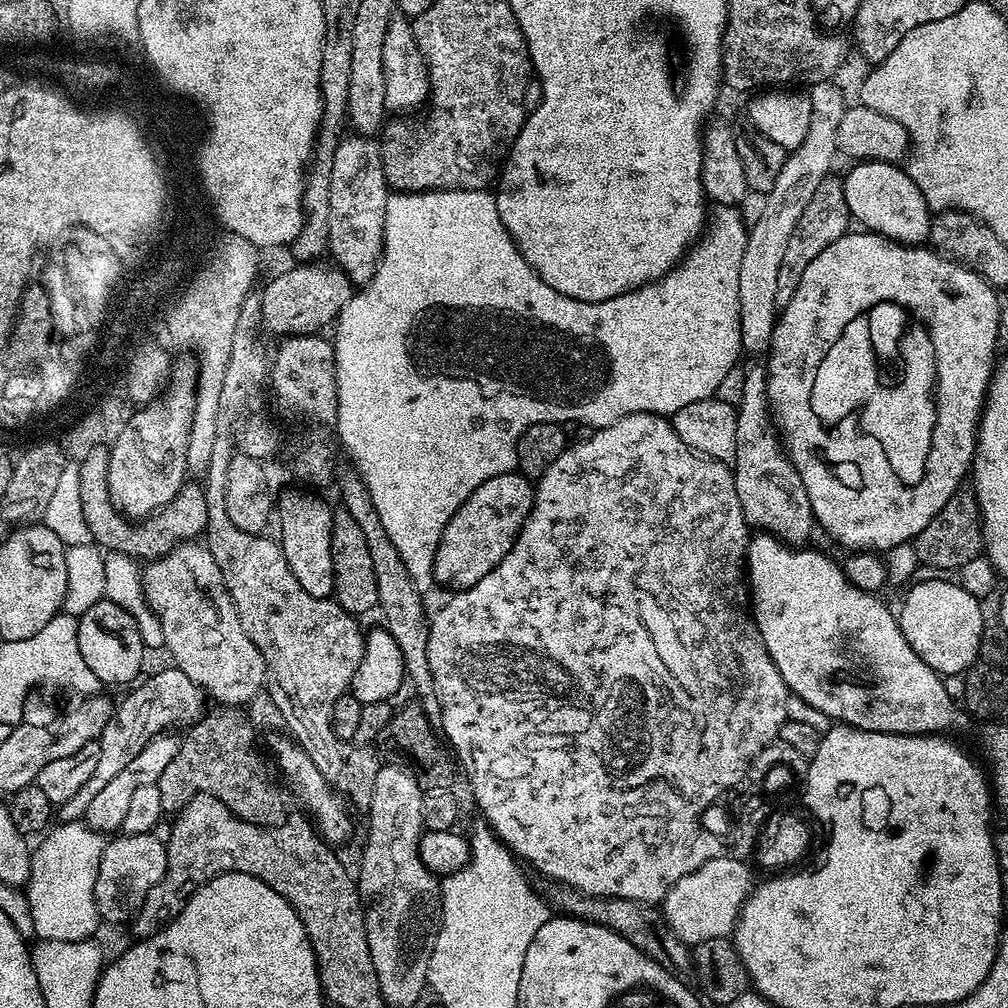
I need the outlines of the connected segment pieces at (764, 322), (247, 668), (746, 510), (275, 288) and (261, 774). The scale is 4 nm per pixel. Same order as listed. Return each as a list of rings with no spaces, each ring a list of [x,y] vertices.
[[[823,80],[811,85],[807,93],[810,98],[810,128],[806,138],[797,148],[791,149],[778,170],[774,186],[763,197],[764,209],[748,228],[748,241],[742,254],[742,266],[738,266],[738,298],[740,299],[740,346],[745,353],[763,357],[772,342],[772,331],[778,315],[778,266],[786,254],[786,242],[806,210],[806,202],[814,198],[814,190],[829,179],[832,163],[838,159],[839,127],[849,101],[844,101],[844,92],[832,80]]]
[[[187,542],[178,544],[171,552],[165,556],[158,557],[155,560],[145,563],[142,568],[142,579],[144,582],[144,597],[150,606],[150,610],[154,610],[154,614],[158,618],[158,622],[162,626],[162,638],[164,639],[163,647],[168,648],[168,652],[172,655],[171,663],[182,670],[182,674],[186,674],[186,678],[190,678],[190,682],[198,685],[204,693],[209,697],[212,696],[220,704],[248,704],[260,692],[260,687],[265,687],[266,677],[268,676],[268,667],[264,664],[262,654],[258,650],[258,646],[254,646],[254,642],[250,642],[250,638],[246,634],[246,630],[242,630],[242,622],[238,622],[238,614],[234,610],[234,602],[230,598],[230,594],[226,590],[226,582],[222,578],[222,570],[218,570],[218,564],[214,562],[214,554],[210,554],[207,546],[200,542]]]
[[[763,363],[752,364],[744,372],[744,381],[740,384],[740,404],[735,405],[738,435],[735,436],[736,458],[731,465],[734,478],[734,490],[738,490],[738,502],[742,506],[744,521],[753,529],[776,539],[784,541],[789,546],[800,546],[814,529],[814,517],[810,506],[810,494],[806,494],[806,486],[798,474],[784,445],[774,427],[774,421],[768,407],[768,374]]]
[[[302,262],[289,272],[280,272],[260,297],[260,322],[263,331],[275,338],[316,334],[333,323],[354,295],[354,285],[347,274],[338,266],[323,268],[320,262]]]
[[[198,722],[185,731],[178,752],[156,784],[164,812],[175,814],[195,796],[208,795],[223,802],[249,824],[267,827],[284,824],[290,818],[288,804],[271,765],[254,746],[253,728],[248,724],[204,723]]]

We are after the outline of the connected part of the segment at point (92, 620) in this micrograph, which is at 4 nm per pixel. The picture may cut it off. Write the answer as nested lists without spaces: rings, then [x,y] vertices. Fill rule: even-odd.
[[[107,598],[94,602],[94,606],[86,610],[86,614],[78,617],[76,625],[78,650],[82,650],[86,666],[90,666],[94,678],[98,678],[101,685],[128,683],[131,685],[141,675],[139,672],[144,664],[146,646],[142,642],[142,634],[138,634],[134,618],[130,618],[130,614],[122,610],[122,606],[114,606],[114,602]]]

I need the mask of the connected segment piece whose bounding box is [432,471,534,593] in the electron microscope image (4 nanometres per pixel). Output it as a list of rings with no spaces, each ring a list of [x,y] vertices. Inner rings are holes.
[[[502,471],[496,473],[494,478],[482,482],[478,490],[474,490],[466,499],[461,500],[459,510],[450,518],[446,530],[442,530],[442,538],[434,554],[433,581],[444,588],[452,588],[448,590],[453,593],[464,592],[482,582],[482,578],[486,578],[486,574],[490,574],[490,570],[494,570],[494,566],[498,566],[498,562],[502,562],[502,558],[506,558],[506,554],[514,546],[520,527],[524,525],[524,520],[532,509],[533,495],[534,484],[529,477],[519,471]]]

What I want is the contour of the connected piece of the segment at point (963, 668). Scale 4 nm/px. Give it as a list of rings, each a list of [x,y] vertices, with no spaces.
[[[948,578],[913,583],[898,607],[900,629],[902,634],[906,634],[906,642],[910,642],[910,650],[914,650],[914,654],[918,654],[926,666],[944,678],[967,673],[976,661],[980,639],[986,627],[984,612],[975,594],[967,592],[963,583],[955,583],[951,584]]]

